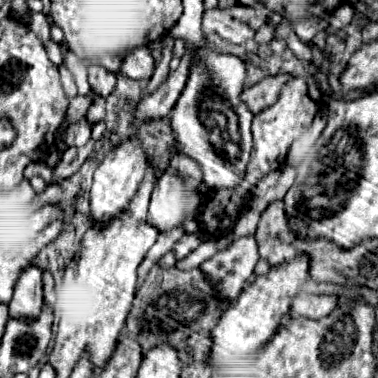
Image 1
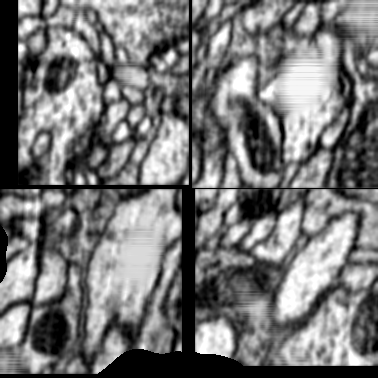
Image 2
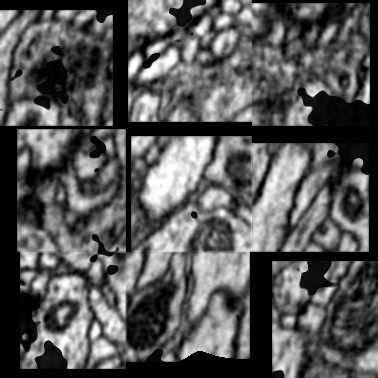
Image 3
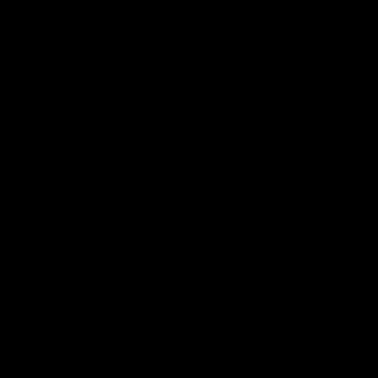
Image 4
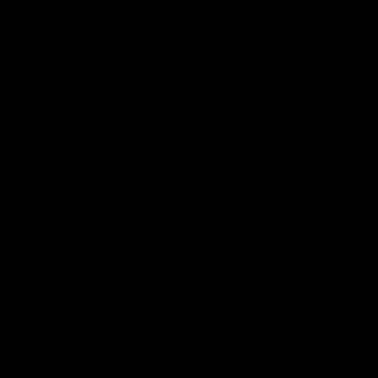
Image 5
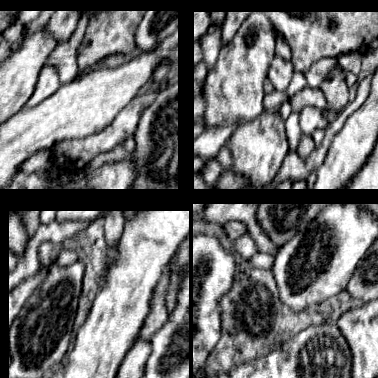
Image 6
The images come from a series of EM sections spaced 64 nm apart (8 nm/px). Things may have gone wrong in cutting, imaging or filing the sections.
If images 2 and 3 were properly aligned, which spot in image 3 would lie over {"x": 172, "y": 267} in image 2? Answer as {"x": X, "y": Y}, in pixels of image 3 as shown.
{"x": 7, "y": 46}

